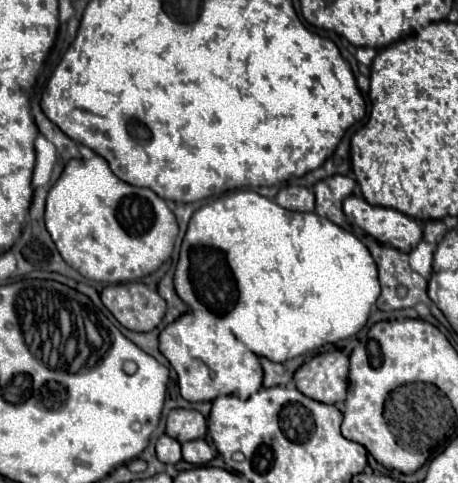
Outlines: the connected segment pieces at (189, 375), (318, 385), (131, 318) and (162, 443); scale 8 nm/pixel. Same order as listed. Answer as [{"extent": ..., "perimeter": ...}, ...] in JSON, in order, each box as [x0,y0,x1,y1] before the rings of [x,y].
[{"extent":[158,311,264,401],"perimeter":[[[188,311],[180,315],[174,323],[170,323],[158,337],[160,341],[160,353],[170,361],[170,365],[178,373],[178,387],[180,395],[186,401],[212,401],[218,395],[242,395],[242,399],[248,399],[252,393],[256,393],[262,387],[264,371],[260,367],[258,355],[248,351],[240,341],[224,341],[220,339],[222,335],[218,333],[214,321],[206,321],[202,313]]]},{"extent":[294,351,348,403],"perimeter":[[[342,351],[318,353],[294,375],[298,391],[320,403],[342,403],[348,389],[348,357]]]},{"extent":[100,283,166,331],"perimeter":[[[144,283],[108,285],[100,299],[116,321],[130,331],[152,331],[166,313],[166,301]]]},{"extent":[156,435,182,465],"perimeter":[[[162,435],[156,443],[156,455],[162,463],[170,463],[170,465],[176,465],[180,459],[182,459],[182,453],[180,453],[180,443],[176,439],[172,439],[170,435]]]}]

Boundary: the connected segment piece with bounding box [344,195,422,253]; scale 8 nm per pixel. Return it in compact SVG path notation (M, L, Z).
M350 195L344 201L346 217L374 239L384 245L396 247L400 251L412 251L422 241L422 227L408 215L402 215L396 209L374 207L366 203L364 197Z

